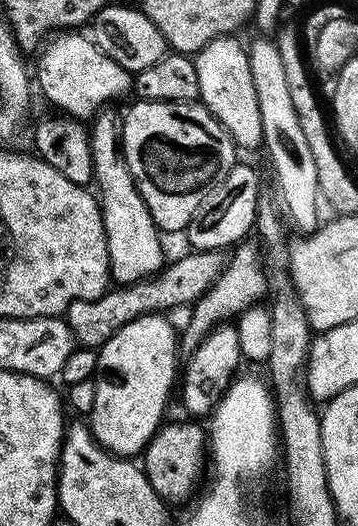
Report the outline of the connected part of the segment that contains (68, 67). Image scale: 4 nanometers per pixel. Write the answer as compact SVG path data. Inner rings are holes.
M60 29L57 35L40 51L40 60L34 67L34 79L40 82L40 91L68 117L95 116L103 103L120 99L134 87L133 76L121 63L106 57L93 45L87 34L76 29Z

